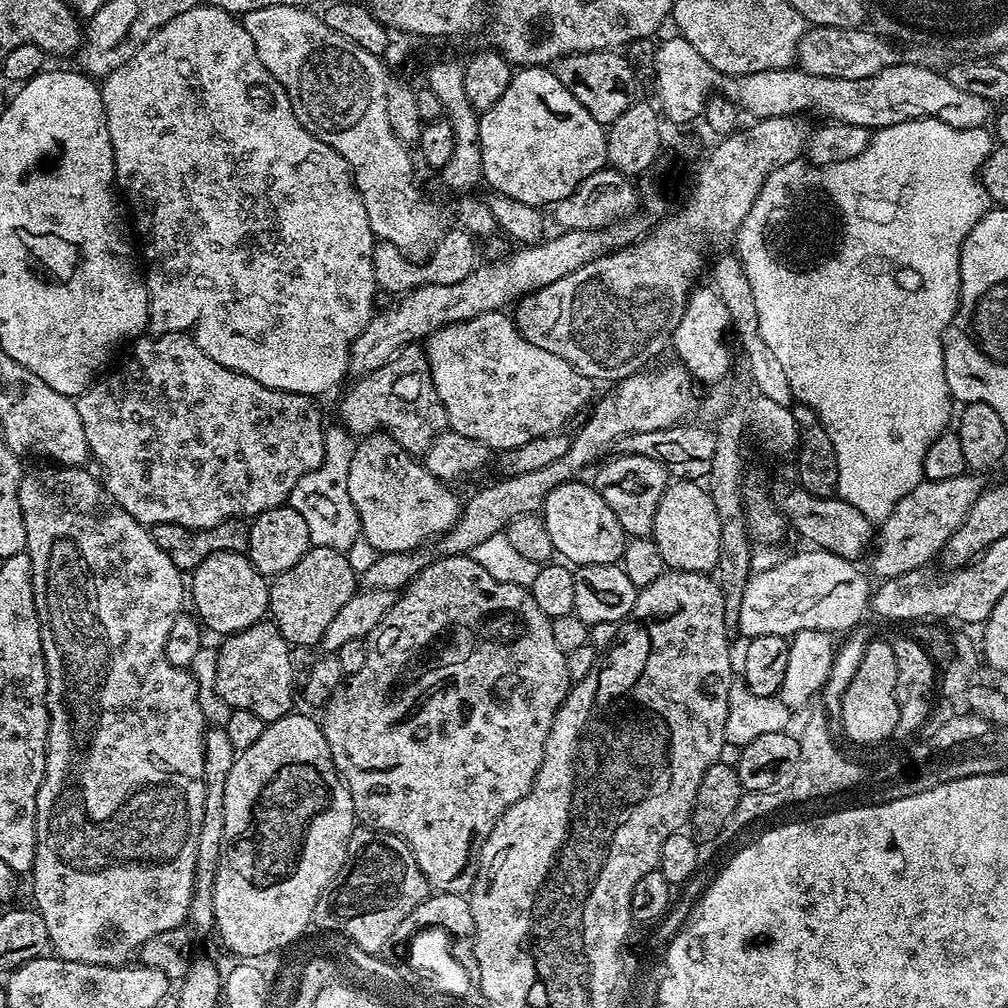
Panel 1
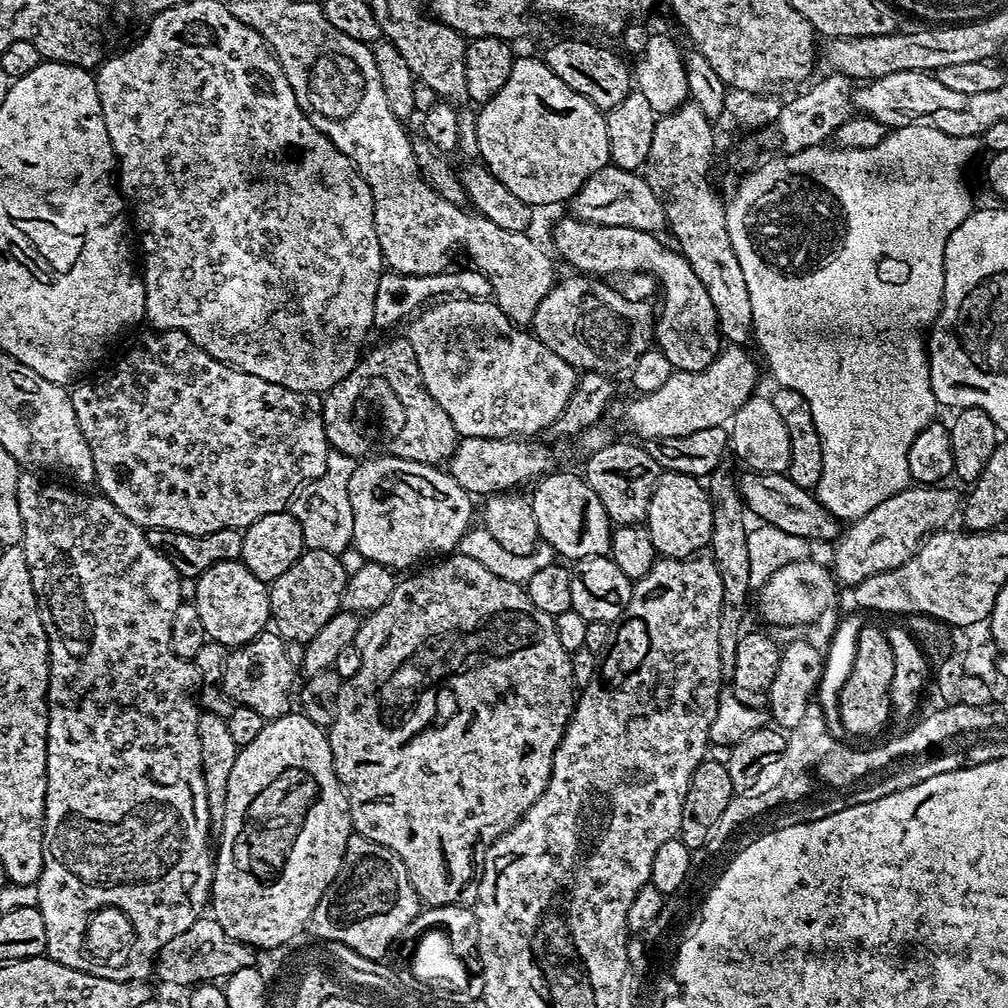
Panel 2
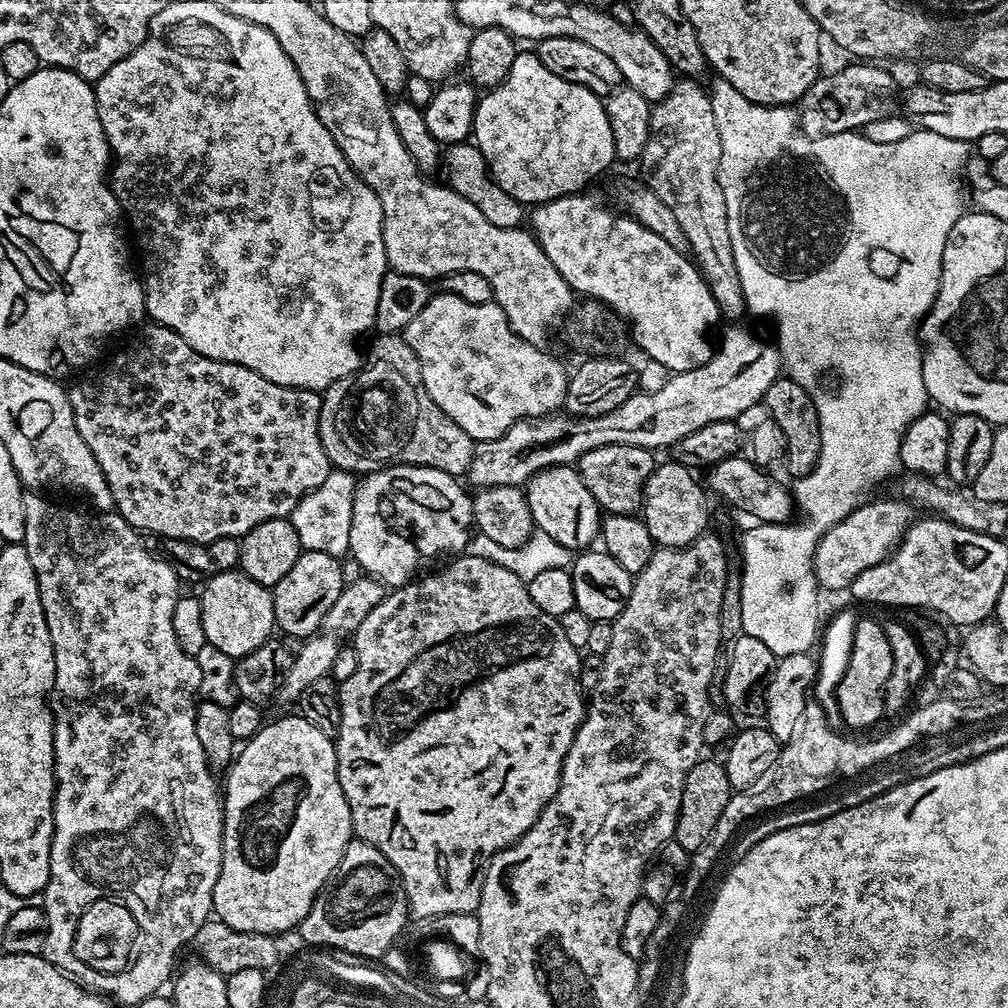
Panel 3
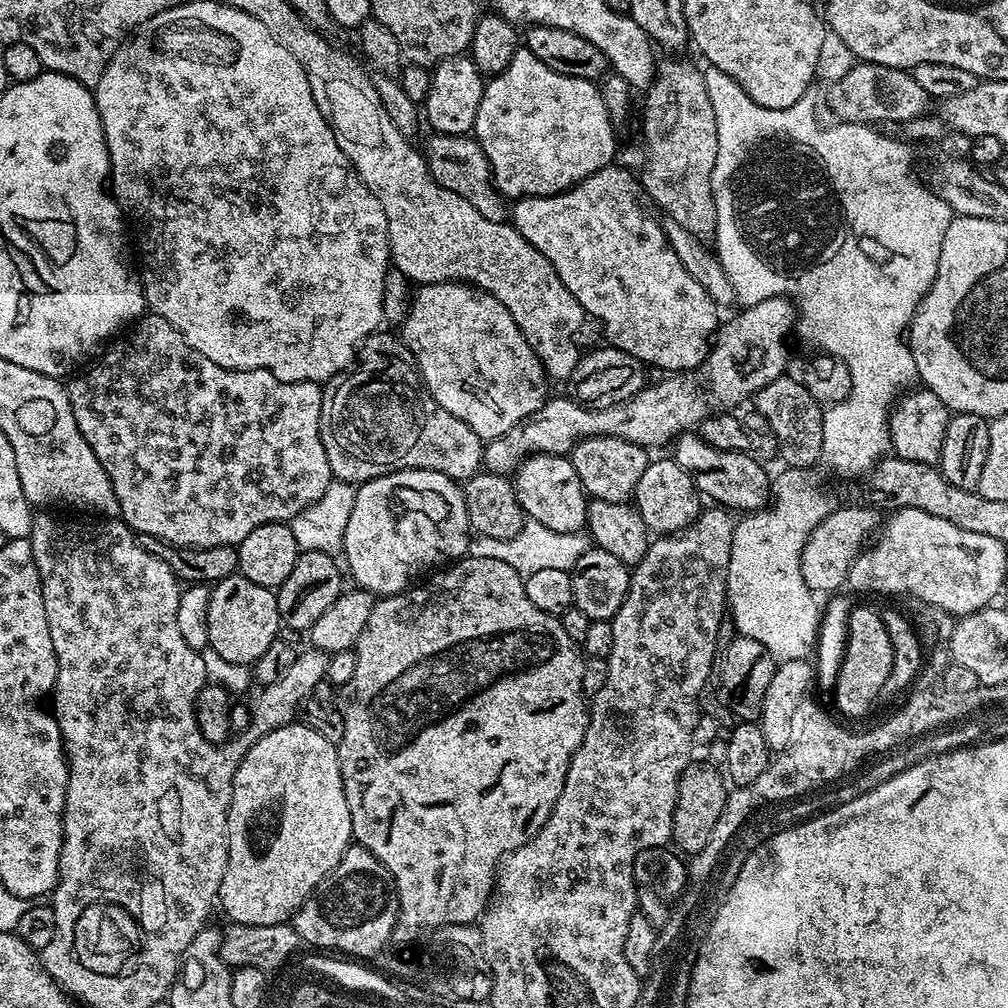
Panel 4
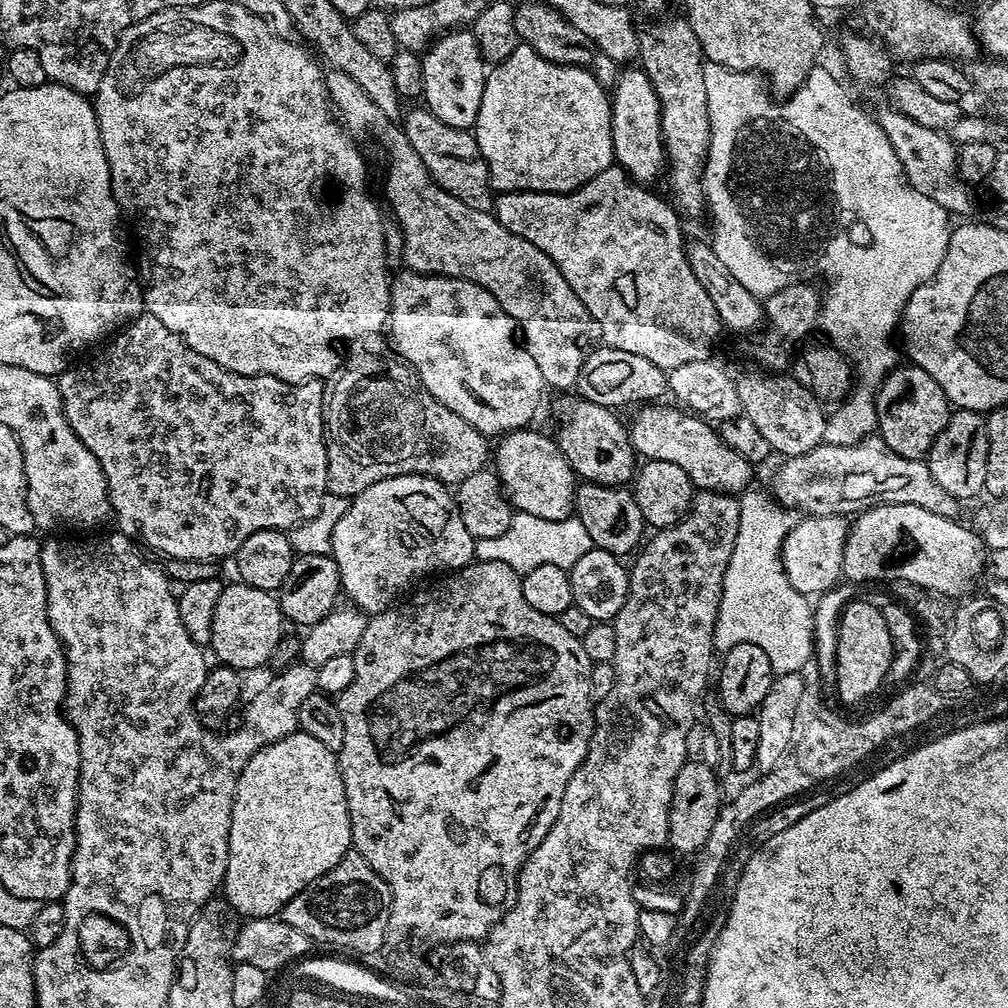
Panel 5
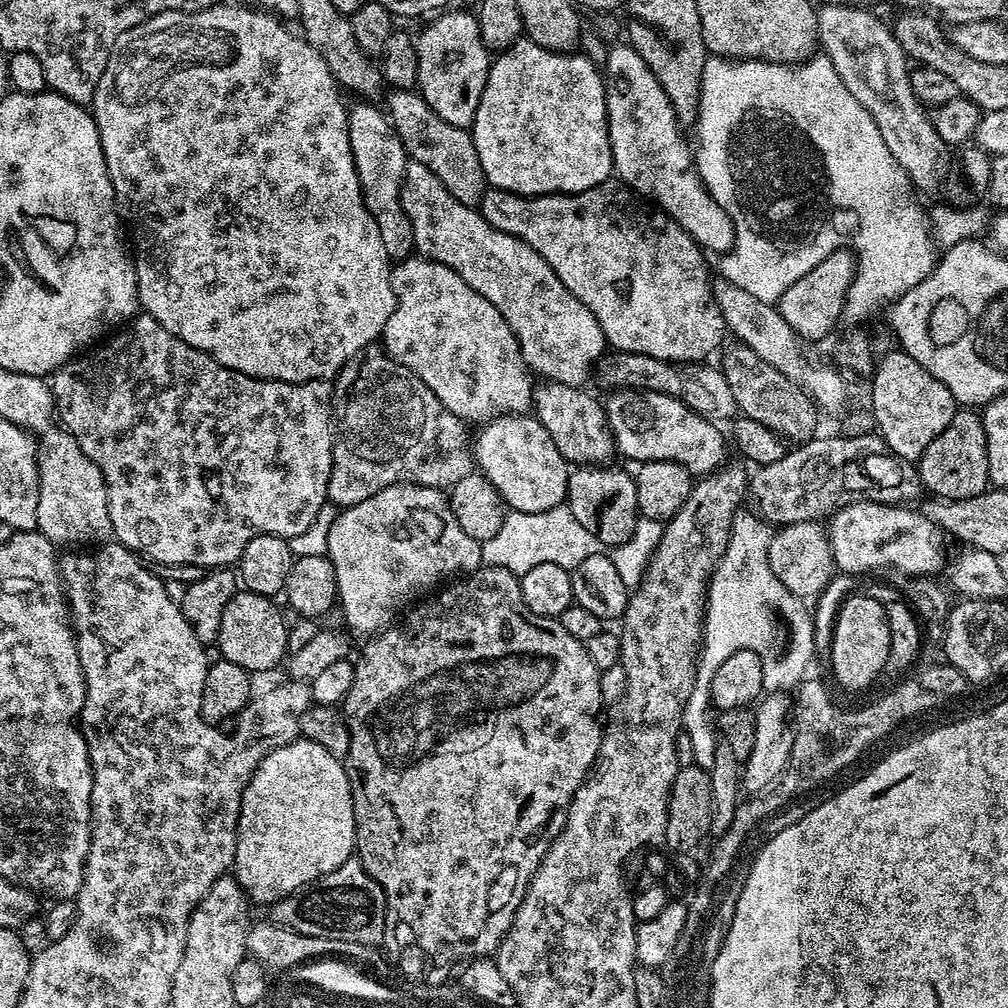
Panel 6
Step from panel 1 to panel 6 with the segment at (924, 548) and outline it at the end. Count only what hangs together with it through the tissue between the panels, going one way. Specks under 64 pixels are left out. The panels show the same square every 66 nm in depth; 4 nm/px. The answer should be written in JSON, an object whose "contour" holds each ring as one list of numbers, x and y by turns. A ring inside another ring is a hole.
{"contour":[[803,520,797,524,777,527,772,533,768,561,770,570,774,570,774,578,778,578,778,582,782,582,786,590,801,598,819,597,834,577,832,547,828,534,825,525,815,520]]}

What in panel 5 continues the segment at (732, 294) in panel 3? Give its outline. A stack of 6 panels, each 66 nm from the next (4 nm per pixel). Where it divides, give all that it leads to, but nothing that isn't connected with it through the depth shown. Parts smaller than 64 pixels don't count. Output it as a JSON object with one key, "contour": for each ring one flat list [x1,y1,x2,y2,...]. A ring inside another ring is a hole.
{"contour":[[671,16,657,19,656,21,650,22,652,24,648,25,646,30,641,29,639,31,639,63,641,68,646,72,647,76,650,78,651,85,654,86,656,95,658,95,658,100,660,102,660,129,663,134,663,144,665,151,665,159,667,160,668,167,664,176,664,183,668,188,666,191,669,203,679,212,683,217,688,218,688,216,698,216,701,213,704,214,706,210,706,201,704,198,704,162,705,158,708,156,709,150,709,140,710,140,710,120,709,120,709,106,707,105,707,93,706,93,706,80,705,80,705,59,704,53,701,50,701,43,698,42,697,35,694,34,693,28,688,24,685,17,680,16,680,18,670,18]]}

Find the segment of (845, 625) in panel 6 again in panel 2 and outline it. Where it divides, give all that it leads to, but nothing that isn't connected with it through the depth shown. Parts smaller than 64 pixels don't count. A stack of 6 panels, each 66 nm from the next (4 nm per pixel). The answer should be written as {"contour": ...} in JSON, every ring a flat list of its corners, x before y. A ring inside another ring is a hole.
{"contour":[[865,626,858,634,857,654,846,684,840,692,842,724,849,737,872,736,888,724,893,715,890,702,890,682,894,678,894,650,890,650,888,633,882,627]]}

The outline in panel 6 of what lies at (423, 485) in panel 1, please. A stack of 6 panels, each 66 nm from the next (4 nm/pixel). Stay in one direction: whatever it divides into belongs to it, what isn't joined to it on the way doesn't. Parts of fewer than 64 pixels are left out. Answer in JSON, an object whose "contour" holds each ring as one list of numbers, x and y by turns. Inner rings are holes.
{"contour":[[421,484,386,486,386,490,378,490,378,494,366,498,366,502,343,509,330,527,326,555,334,566,339,611,344,611,345,622,363,638,383,632,393,623,392,615,407,600,415,601,419,592,432,587,435,589,449,578,475,572,481,567,480,545,481,541,470,538,466,530,458,526,458,518,454,518,448,504,448,496,441,489]]}

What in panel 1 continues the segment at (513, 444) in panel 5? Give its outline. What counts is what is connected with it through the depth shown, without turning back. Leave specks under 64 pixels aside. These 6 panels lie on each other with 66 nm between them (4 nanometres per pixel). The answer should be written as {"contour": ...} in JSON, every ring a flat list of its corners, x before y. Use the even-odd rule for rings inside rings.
{"contour":[[573,478,566,484,554,486,550,494,546,494,542,515,546,534,550,534,550,542,557,553,560,552,569,565,582,564,614,564,624,553,626,533,618,522,614,510,606,506,599,492,591,483,579,484]]}

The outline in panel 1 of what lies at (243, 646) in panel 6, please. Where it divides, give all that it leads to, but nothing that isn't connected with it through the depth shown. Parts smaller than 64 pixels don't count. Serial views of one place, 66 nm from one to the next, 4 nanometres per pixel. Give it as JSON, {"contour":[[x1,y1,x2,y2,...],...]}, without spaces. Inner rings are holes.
{"contour":[[215,552,193,572,194,612,212,632,231,634,261,623,268,612,269,581,242,552]]}

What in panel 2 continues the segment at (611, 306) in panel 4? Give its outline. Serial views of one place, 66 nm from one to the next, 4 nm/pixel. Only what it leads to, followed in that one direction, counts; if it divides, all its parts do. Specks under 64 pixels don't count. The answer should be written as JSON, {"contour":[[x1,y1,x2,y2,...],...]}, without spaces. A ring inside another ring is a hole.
{"contour":[[565,218,556,224,556,252,555,255,573,264,575,271,597,278,612,278,608,276,620,276,623,272,653,272,660,279,664,287,664,333,659,333,658,348,664,351,664,356,673,365,673,369,681,372,697,372,710,362,715,360,722,351,722,335,717,327,717,318,714,303,710,295,706,294,706,287,699,281,698,275,694,274,690,262,675,247,667,248,659,235,631,229,627,226,602,226,587,224,584,221,573,218]]}

